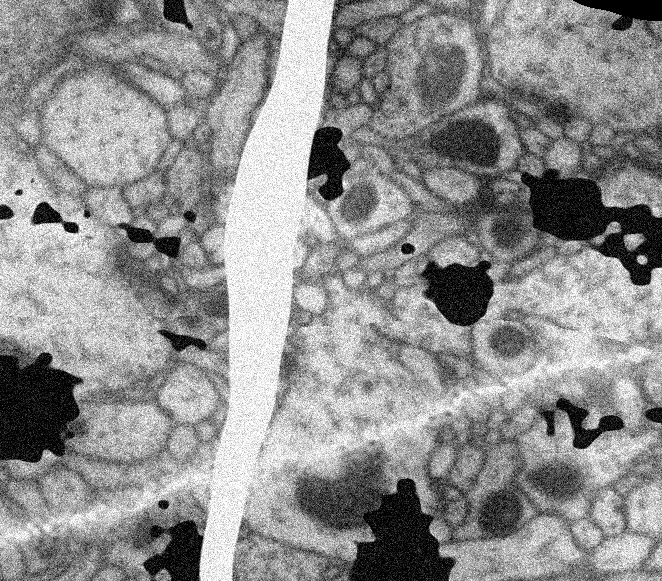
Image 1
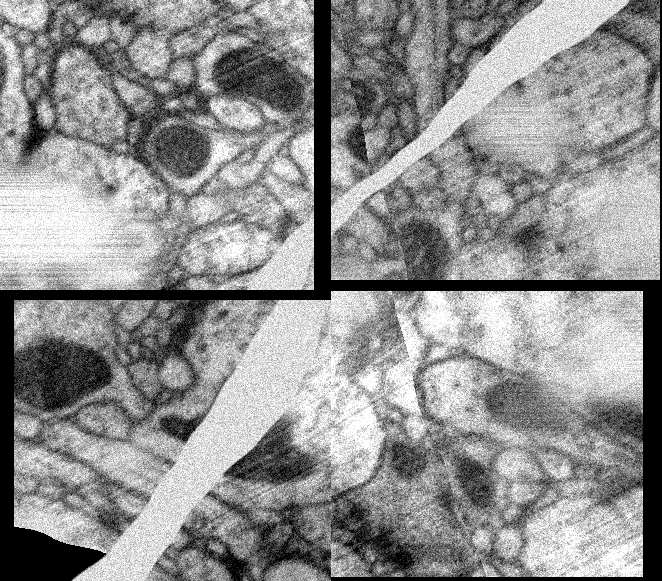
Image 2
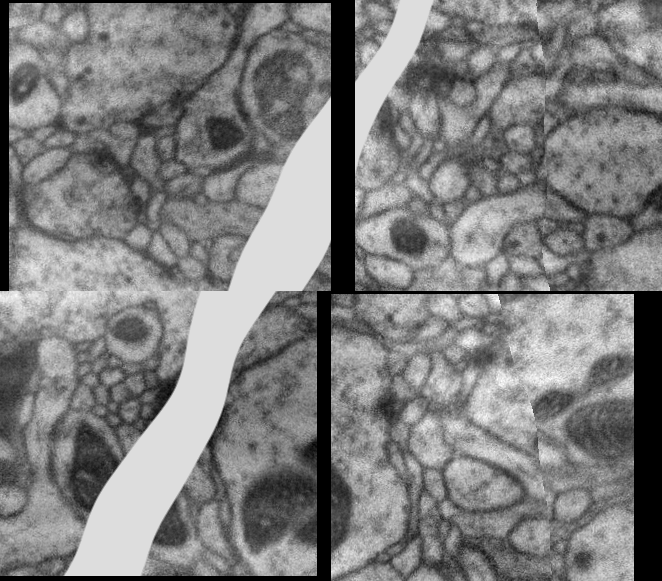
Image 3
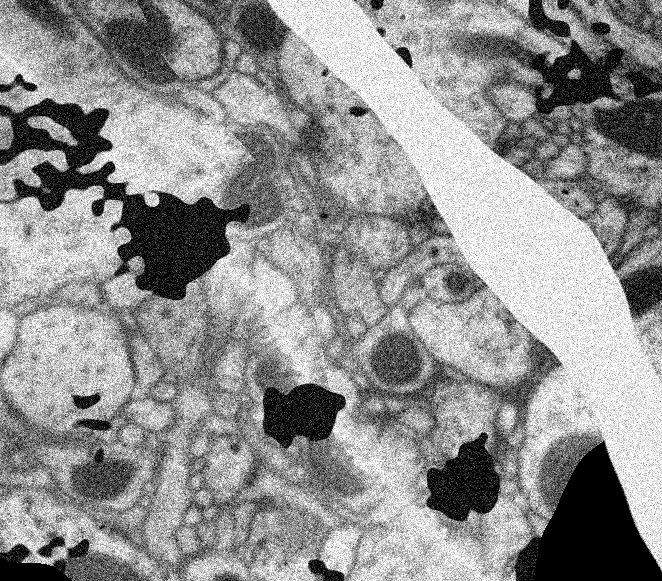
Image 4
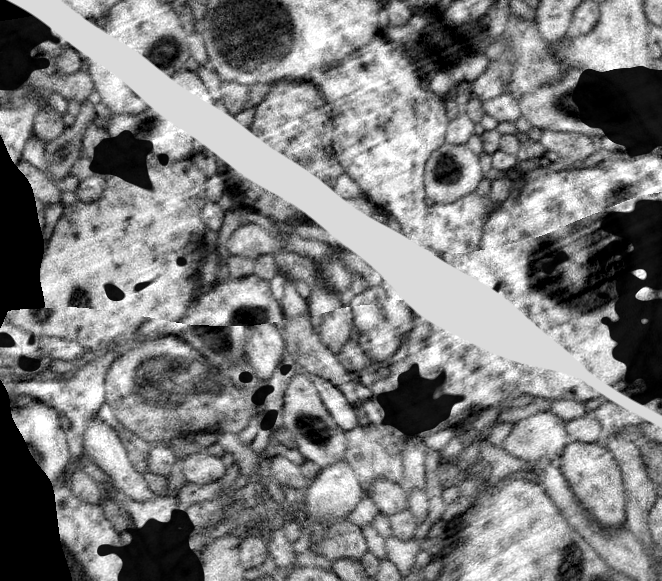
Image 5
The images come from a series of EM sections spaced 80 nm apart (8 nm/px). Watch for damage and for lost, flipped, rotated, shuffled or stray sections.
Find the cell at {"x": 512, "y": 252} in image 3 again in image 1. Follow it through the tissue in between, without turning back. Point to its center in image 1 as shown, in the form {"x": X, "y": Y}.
{"x": 184, "y": 177}

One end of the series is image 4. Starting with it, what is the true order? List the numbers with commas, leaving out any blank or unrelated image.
4, 2, 1, 5, 3

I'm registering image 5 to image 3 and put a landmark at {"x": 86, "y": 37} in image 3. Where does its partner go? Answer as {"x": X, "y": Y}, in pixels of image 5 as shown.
{"x": 112, "y": 201}

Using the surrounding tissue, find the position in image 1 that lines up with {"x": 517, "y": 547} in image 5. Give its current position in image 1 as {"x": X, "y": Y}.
{"x": 90, "y": 340}

